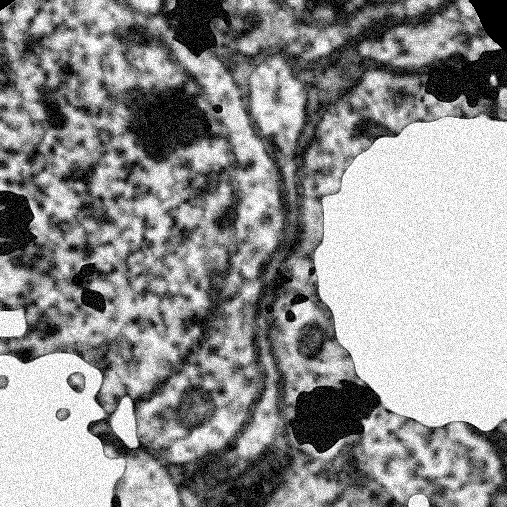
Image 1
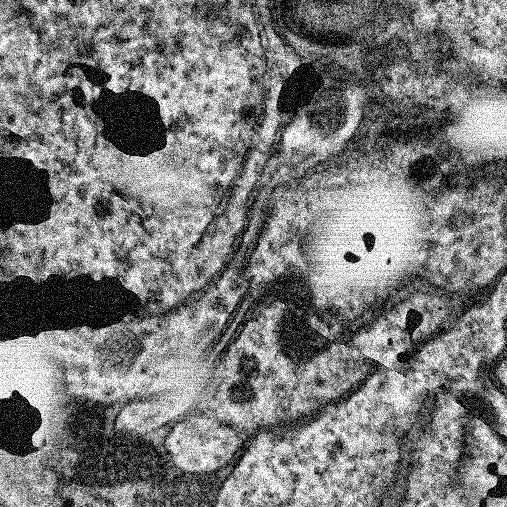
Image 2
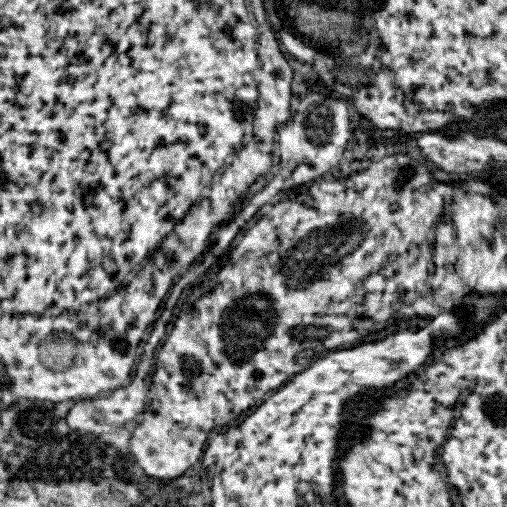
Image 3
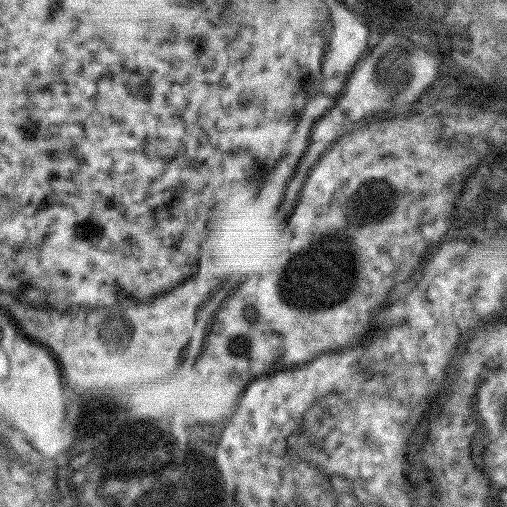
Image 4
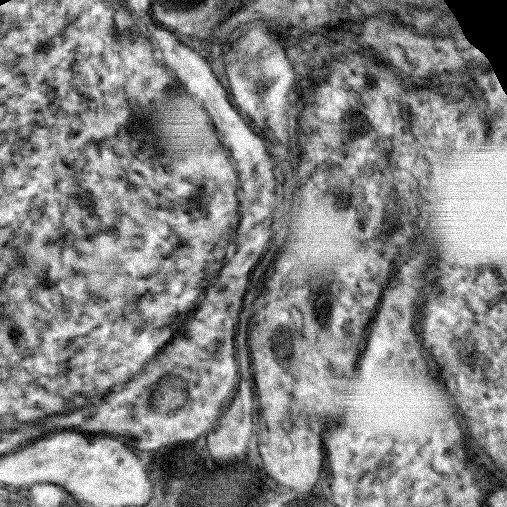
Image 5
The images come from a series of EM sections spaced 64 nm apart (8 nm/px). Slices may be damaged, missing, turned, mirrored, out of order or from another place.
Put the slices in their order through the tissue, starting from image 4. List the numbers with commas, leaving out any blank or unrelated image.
4, 2, 3, 5, 1

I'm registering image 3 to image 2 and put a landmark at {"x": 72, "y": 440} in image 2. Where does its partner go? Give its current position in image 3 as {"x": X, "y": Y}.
{"x": 25, "y": 437}

